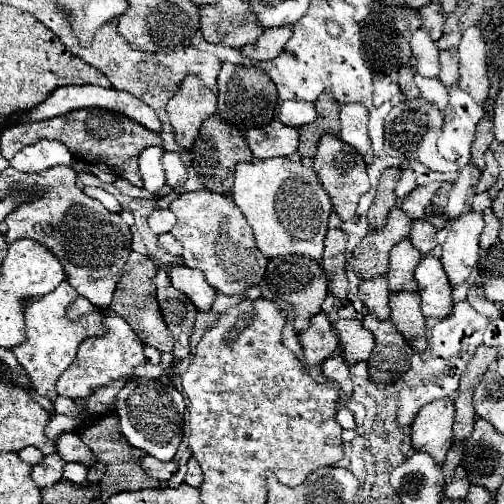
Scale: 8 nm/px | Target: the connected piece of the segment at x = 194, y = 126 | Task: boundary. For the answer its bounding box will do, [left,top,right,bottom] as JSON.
[166,74,216,148]

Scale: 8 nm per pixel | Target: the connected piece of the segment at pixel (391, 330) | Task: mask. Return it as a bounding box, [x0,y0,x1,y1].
[362,312,416,386]

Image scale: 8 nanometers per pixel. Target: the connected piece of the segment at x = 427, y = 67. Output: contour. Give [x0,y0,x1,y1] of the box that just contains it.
[410,30,440,76]

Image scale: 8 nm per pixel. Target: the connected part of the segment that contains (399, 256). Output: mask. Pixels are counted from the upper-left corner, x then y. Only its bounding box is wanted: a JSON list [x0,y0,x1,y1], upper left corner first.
[388,238,422,292]

